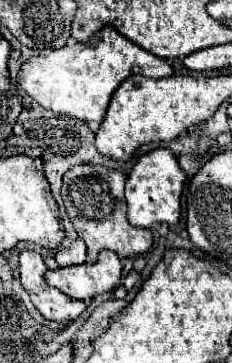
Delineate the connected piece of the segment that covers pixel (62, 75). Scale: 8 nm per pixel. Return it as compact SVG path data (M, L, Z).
M106 25L96 31L86 43L66 45L62 49L54 49L50 53L28 59L18 73L18 85L44 109L50 109L58 115L78 117L86 123L100 123L104 119L112 93L130 75L158 79L172 75L172 67L166 59L140 49L130 39L122 37L112 25Z

